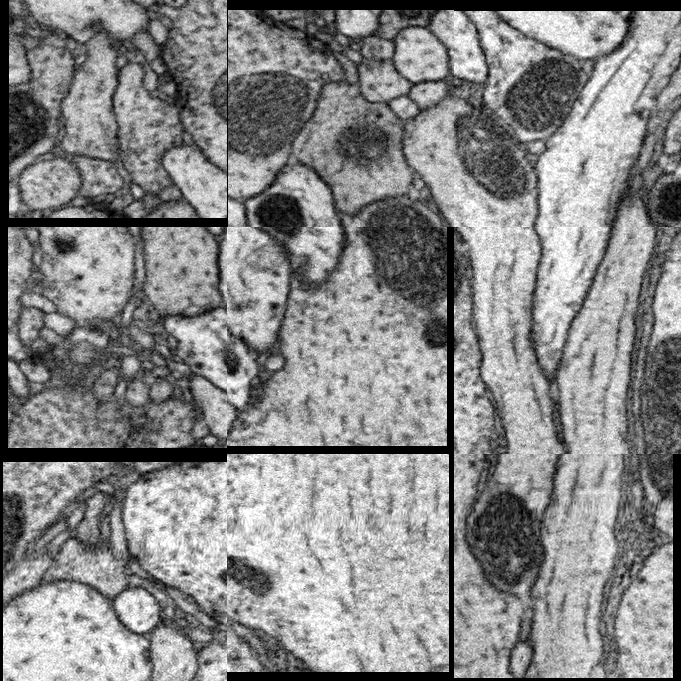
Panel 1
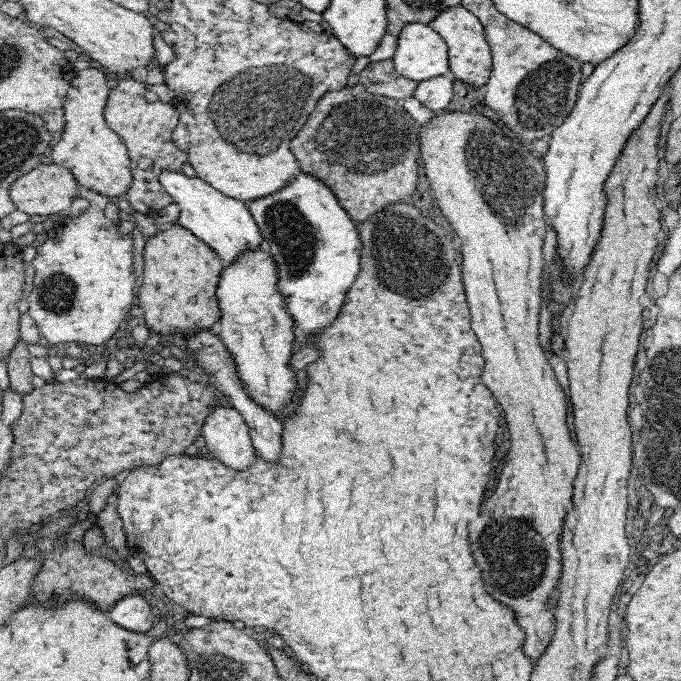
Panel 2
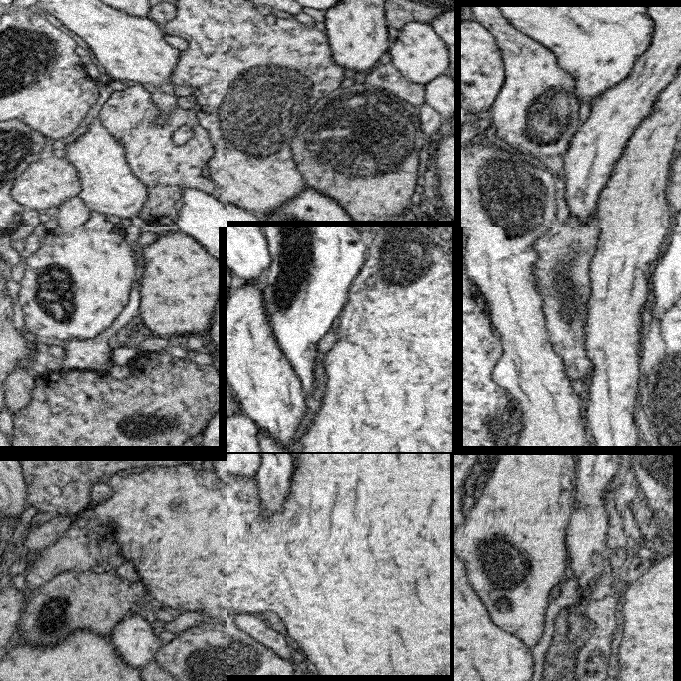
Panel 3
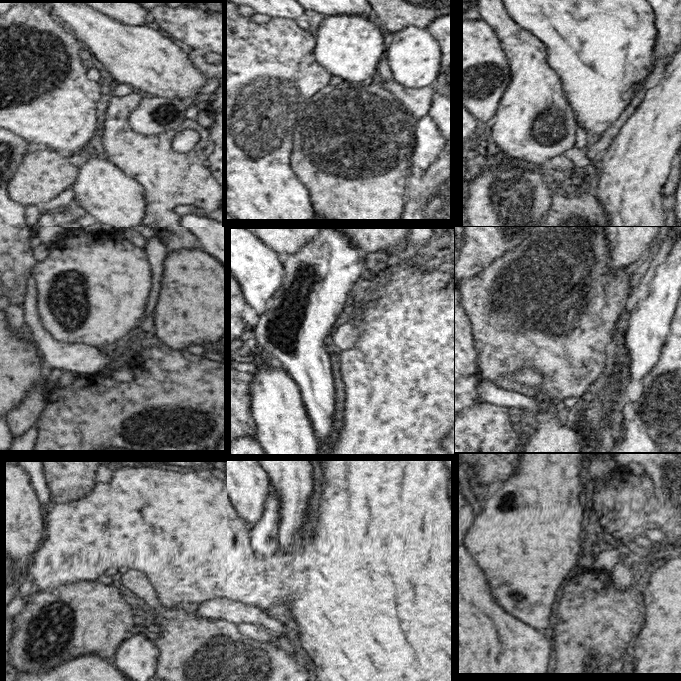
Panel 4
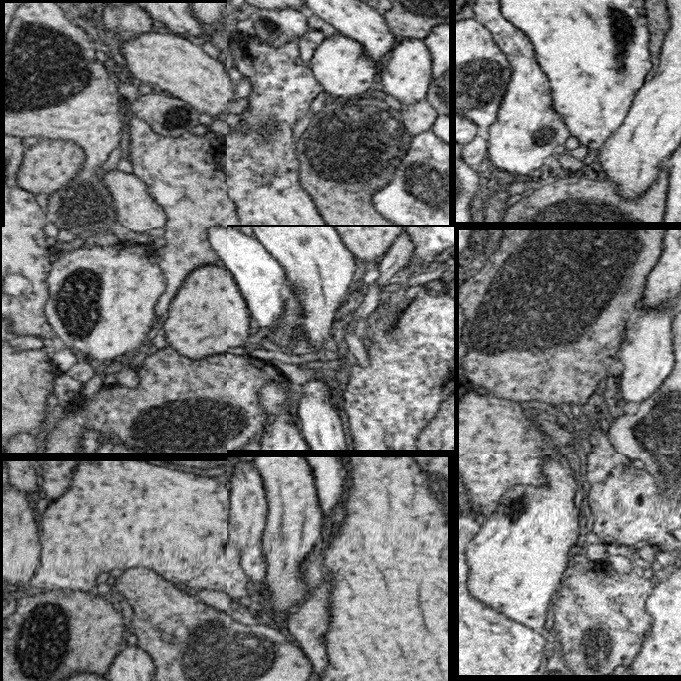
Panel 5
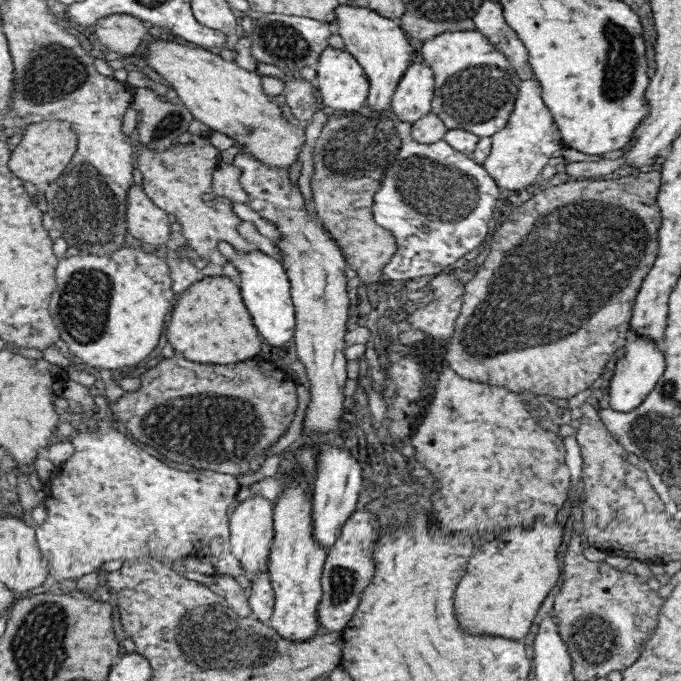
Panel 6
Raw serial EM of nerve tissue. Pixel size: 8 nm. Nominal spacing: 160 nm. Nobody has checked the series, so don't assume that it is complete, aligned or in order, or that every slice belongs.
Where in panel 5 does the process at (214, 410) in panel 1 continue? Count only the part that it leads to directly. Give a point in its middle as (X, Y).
(246, 518)

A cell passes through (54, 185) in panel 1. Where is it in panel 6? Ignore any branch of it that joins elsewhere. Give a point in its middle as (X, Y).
(47, 148)

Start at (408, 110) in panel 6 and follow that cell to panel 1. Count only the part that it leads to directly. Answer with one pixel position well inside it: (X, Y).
(419, 56)

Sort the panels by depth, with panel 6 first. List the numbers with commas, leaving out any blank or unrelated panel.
6, 5, 4, 3, 2, 1

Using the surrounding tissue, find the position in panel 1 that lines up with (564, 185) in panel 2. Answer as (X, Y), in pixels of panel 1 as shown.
(563, 195)

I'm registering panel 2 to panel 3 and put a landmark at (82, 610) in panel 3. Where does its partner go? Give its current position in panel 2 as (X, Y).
(83, 603)

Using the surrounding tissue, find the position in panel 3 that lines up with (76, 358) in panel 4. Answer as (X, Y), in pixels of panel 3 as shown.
(70, 354)

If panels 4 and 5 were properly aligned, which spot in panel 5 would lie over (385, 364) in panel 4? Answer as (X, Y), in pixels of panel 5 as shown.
(380, 358)

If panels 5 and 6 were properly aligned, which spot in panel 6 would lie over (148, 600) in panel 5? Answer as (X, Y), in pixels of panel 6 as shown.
(146, 593)

